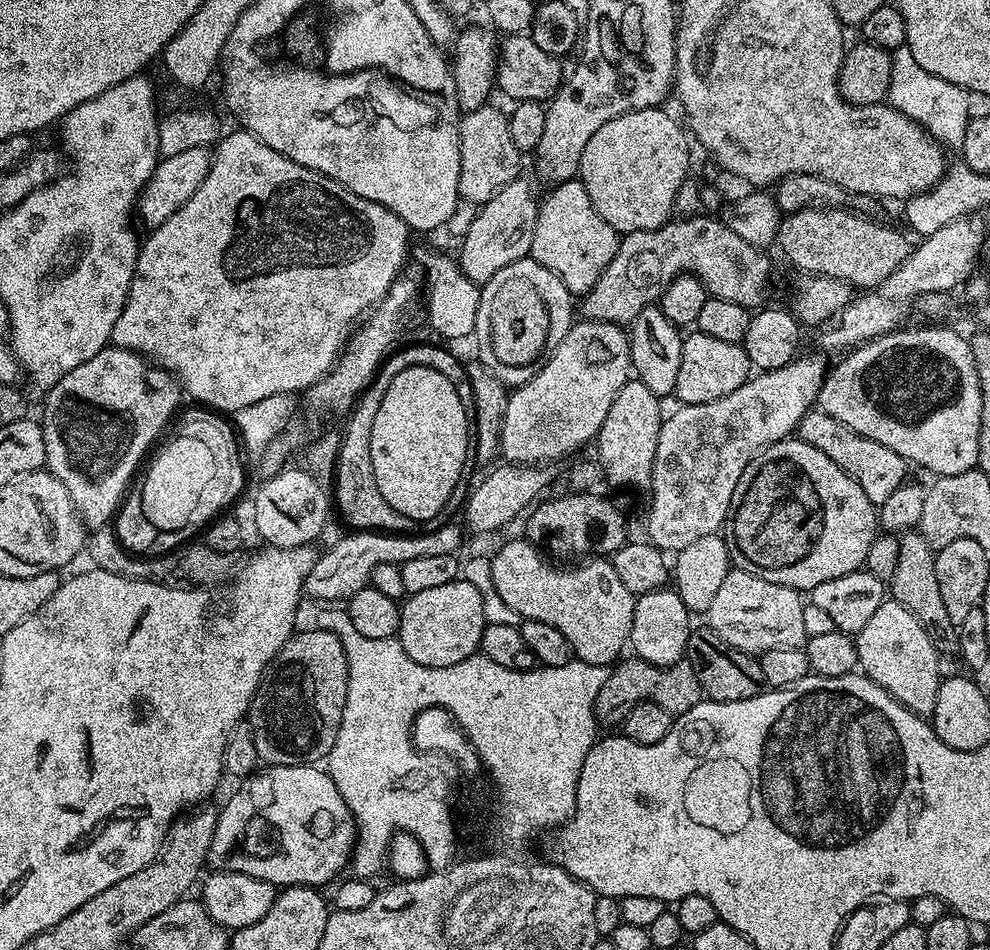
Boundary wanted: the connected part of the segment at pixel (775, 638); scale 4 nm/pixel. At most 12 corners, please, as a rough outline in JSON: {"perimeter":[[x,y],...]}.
{"perimeter":[[733,567],[706,624],[759,657],[804,647],[801,593]]}

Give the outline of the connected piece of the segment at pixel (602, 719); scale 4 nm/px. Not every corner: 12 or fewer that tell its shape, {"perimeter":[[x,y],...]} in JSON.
{"perimeter":[[628,654],[598,694],[596,719],[619,725],[639,704],[675,718],[700,703],[687,659],[663,668]]}

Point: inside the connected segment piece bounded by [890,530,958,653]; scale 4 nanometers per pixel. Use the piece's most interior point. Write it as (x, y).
(915, 584)

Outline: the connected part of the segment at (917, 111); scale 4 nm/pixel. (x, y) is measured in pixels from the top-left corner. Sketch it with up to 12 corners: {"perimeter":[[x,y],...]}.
{"perimeter":[[892,52],[886,100],[937,144],[959,150],[969,93]]}

